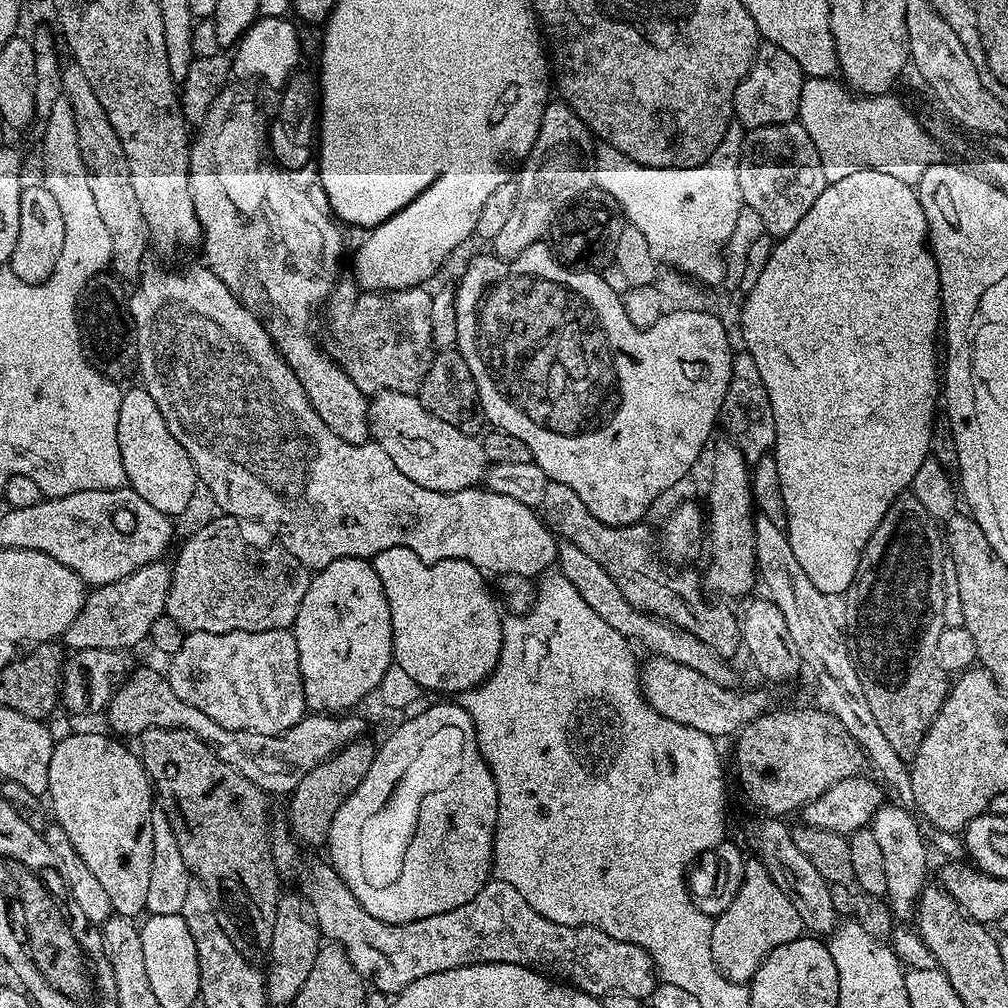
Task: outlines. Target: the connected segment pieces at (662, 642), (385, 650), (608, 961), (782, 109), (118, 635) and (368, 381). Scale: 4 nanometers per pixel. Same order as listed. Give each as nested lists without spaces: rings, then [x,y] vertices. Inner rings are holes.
[[[561,541],[557,545],[556,564],[560,566],[558,568],[559,573],[574,583],[574,588],[578,590],[578,594],[581,594],[586,604],[604,622],[609,623],[614,630],[631,641],[642,640],[645,648],[650,650],[651,655],[670,658],[671,661],[690,666],[692,670],[705,675],[710,682],[717,683],[723,689],[736,688],[739,685],[740,676],[732,669],[733,661],[731,659],[717,654],[704,642],[699,641],[696,635],[675,628],[659,617],[638,611],[636,607],[626,601],[625,595],[622,594],[610,574],[607,574],[606,570],[603,570],[602,566],[594,561],[594,558],[583,553],[578,546],[574,546],[568,541]]]
[[[347,556],[346,558],[338,558],[334,562],[330,562],[330,566],[319,569],[309,579],[308,589],[302,598],[302,606],[298,606],[298,614],[296,621],[290,629],[293,636],[296,638],[298,646],[298,666],[302,674],[302,686],[304,687],[304,703],[313,713],[316,714],[344,714],[355,704],[360,704],[368,695],[375,693],[382,682],[382,674],[386,674],[386,670],[392,663],[392,623],[390,622],[390,606],[386,598],[386,590],[382,586],[382,582],[378,578],[378,574],[374,571],[371,563],[367,559],[359,556]]]
[[[287,827],[277,832],[275,829],[271,846],[277,873],[297,871],[299,895],[304,897],[321,937],[337,944],[348,955],[365,985],[376,987],[380,992],[395,994],[410,986],[410,982],[426,978],[426,974],[471,964],[517,964],[533,968],[597,998],[622,991],[643,1001],[657,986],[656,963],[642,946],[615,940],[597,928],[550,922],[550,918],[538,914],[514,886],[501,880],[489,879],[482,890],[478,890],[466,906],[458,906],[458,910],[446,910],[446,914],[434,914],[409,924],[391,924],[362,910],[362,902],[350,894],[346,882],[342,882],[331,863],[304,864],[300,857],[301,845],[290,838]]]
[[[761,43],[756,57],[751,57],[744,77],[736,87],[732,111],[735,119],[743,124],[745,129],[761,128],[771,124],[785,124],[796,120],[800,114],[800,99],[802,86],[805,82],[804,71],[777,44]],[[752,64],[752,65],[751,65]]]
[[[163,559],[150,562],[134,574],[122,578],[113,584],[102,584],[93,587],[85,595],[84,605],[74,618],[74,622],[68,627],[62,637],[63,643],[72,650],[90,650],[91,648],[122,648],[125,650],[135,649],[135,644],[144,644],[150,634],[150,626],[154,626],[154,618],[165,615],[168,607],[168,591],[172,581],[172,569]]]
[[[337,279],[336,286],[329,294],[322,312],[322,317],[324,316],[325,322],[328,323],[328,344],[326,343],[328,355],[366,398],[375,396],[377,392],[419,393],[420,384],[428,373],[434,355],[430,334],[432,292],[424,286],[403,288],[393,292],[366,292],[355,279],[344,279]]]

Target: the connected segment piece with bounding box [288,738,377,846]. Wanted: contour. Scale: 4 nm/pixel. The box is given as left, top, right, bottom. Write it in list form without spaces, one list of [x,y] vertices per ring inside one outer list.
[[[368,738],[350,742],[331,760],[314,766],[314,770],[310,770],[310,774],[306,774],[306,778],[302,778],[302,782],[298,782],[298,786],[290,794],[292,805],[289,806],[288,812],[292,815],[291,835],[301,845],[323,845],[327,841],[328,831],[334,822],[334,814],[338,814],[344,799],[350,794],[354,794],[354,790],[358,790],[362,778],[366,778],[366,770],[370,770],[376,757],[376,749],[377,745],[371,744]]]

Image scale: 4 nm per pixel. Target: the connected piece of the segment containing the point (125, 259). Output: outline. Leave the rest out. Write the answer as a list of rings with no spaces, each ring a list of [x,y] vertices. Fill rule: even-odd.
[[[74,62],[65,63],[60,74],[60,86],[63,99],[68,100],[70,110],[74,110],[74,130],[78,130],[82,166],[86,166],[86,178],[90,180],[90,190],[94,194],[94,203],[98,205],[98,214],[110,233],[111,271],[121,281],[135,281],[145,267],[144,255],[150,252],[150,241],[148,227],[142,218],[142,206],[138,206],[134,186],[130,186],[130,168],[122,150],[122,142],[118,142],[118,134],[114,134],[110,118],[106,118],[106,110],[102,110],[102,102],[98,102],[98,94],[94,94],[90,78],[82,74],[82,66]]]

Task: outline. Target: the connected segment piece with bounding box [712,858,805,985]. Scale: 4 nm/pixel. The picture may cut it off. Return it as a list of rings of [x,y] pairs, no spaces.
[[[752,858],[744,866],[744,883],[738,890],[737,896],[730,903],[728,909],[715,917],[712,922],[712,957],[716,963],[716,968],[725,978],[735,984],[747,985],[752,979],[752,975],[762,966],[764,959],[778,946],[786,942],[794,942],[805,931],[804,923],[798,918],[798,910],[790,906],[790,898],[778,890],[774,884],[774,878],[766,870],[766,866],[761,864],[759,859]]]

